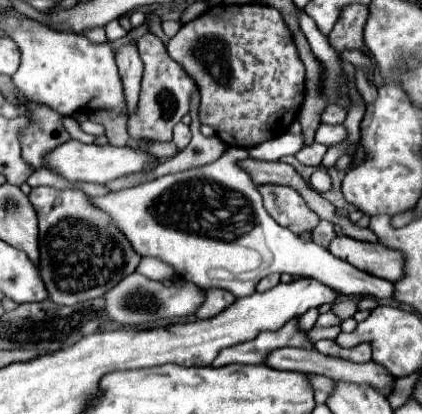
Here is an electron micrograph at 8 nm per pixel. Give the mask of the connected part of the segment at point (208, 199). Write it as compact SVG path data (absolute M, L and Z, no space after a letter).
M227 149L215 163L195 167L183 173L157 177L153 181L121 189L117 193L107 193L101 197L89 197L89 201L103 209L117 225L117 229L131 241L131 247L141 257L155 257L163 263L171 265L177 277L201 287L201 289L227 289L235 297L247 297L255 293L257 283L271 273L289 273L291 277L311 277L321 281L323 285L341 291L343 295L361 295L373 299L393 299L393 283L369 273L363 273L349 265L347 261L331 255L325 247L305 241L299 235L291 233L277 225L271 215L265 211L261 193L257 185L251 181L249 173L243 171L237 161L245 159L245 149Z

